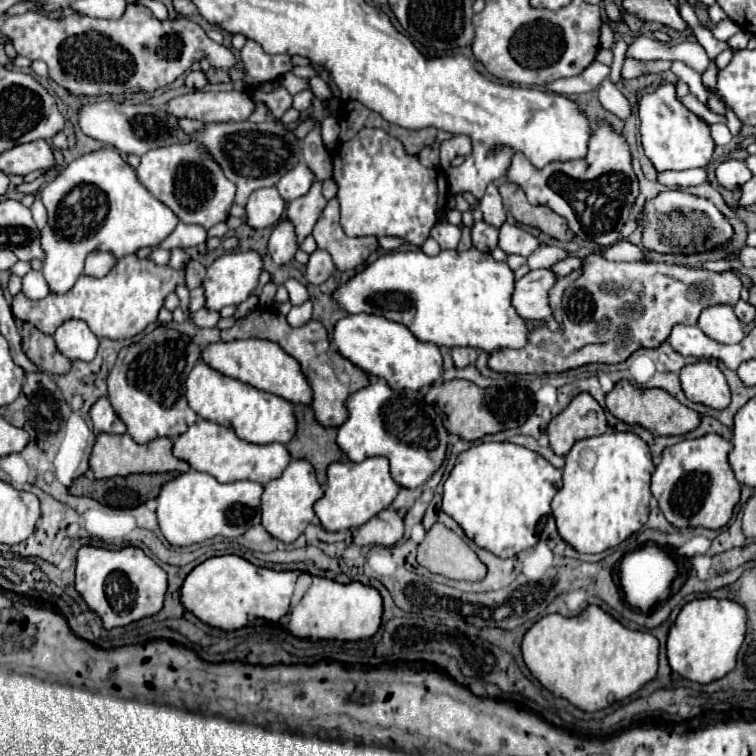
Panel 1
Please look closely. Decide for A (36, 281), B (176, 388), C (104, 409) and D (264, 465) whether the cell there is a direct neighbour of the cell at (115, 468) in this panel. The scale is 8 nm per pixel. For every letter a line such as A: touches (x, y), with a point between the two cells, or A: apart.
A: apart
B: touches (150, 440)
C: touches (110, 433)
D: touches (179, 458)

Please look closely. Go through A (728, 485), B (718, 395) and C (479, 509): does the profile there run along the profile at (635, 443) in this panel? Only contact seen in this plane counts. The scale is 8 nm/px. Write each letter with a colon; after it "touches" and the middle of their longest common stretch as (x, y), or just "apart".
A: touches (650, 482)
B: apart
C: touches (555, 493)

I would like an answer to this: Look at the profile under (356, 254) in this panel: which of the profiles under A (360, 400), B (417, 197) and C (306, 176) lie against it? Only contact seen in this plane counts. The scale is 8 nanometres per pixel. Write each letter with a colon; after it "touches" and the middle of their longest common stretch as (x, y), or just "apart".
A: apart
B: touches (343, 229)
C: apart

